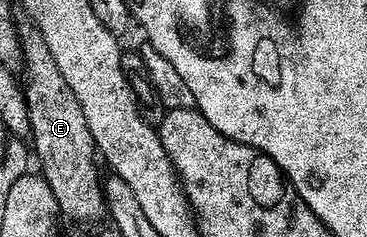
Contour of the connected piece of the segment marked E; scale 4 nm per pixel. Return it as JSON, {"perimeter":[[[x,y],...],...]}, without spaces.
{"perimeter":[[[22,18],[17,21],[18,25],[18,47],[22,50],[21,63],[26,64],[26,80],[24,76],[24,91],[26,94],[26,105],[30,111],[30,136],[32,141],[34,140],[34,152],[38,155],[38,164],[42,169],[40,169],[40,175],[43,180],[48,182],[48,186],[52,190],[52,194],[56,198],[58,203],[59,213],[63,217],[66,216],[70,220],[98,220],[101,216],[105,217],[107,215],[106,210],[106,198],[104,195],[103,185],[100,183],[100,176],[98,180],[98,168],[94,165],[94,160],[96,161],[96,149],[94,146],[94,139],[92,134],[88,130],[88,122],[84,122],[84,110],[80,110],[80,102],[76,102],[76,94],[72,94],[72,86],[68,86],[68,82],[64,78],[64,74],[60,74],[60,66],[56,66],[56,58],[52,58],[52,50],[48,50],[48,42],[44,42],[44,38],[40,34],[40,30],[36,25],[34,25],[29,18]]]}

